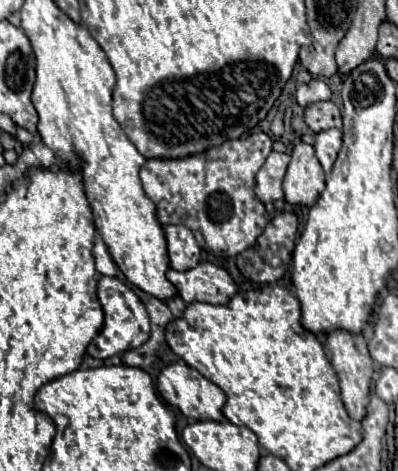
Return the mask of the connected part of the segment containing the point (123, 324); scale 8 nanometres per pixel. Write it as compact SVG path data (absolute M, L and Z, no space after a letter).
M101 276L97 296L99 296L99 302L101 302L103 312L105 312L105 324L103 324L103 330L97 334L97 338L91 340L87 354L91 354L93 358L105 360L105 358L111 358L115 354L123 354L127 350L139 348L143 342L147 342L147 338L151 334L149 316L147 316L143 302L135 296L135 292L129 286L125 286L117 278Z

